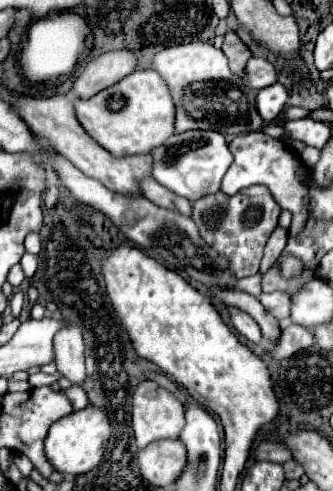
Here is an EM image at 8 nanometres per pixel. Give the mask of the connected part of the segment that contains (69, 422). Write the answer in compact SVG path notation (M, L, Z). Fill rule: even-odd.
M88 405L86 409L72 411L70 415L58 419L44 439L44 453L54 471L62 475L82 475L94 469L104 455L104 441L110 439L110 419L104 407Z

